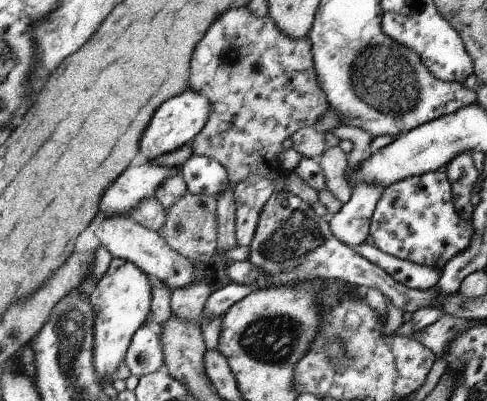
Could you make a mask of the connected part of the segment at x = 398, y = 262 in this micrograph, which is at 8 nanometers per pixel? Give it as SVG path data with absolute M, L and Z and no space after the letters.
M367 241L359 244L357 252L372 264L385 270L393 280L407 286L409 289L429 291L441 279L441 270L436 267L417 265L381 252L374 243Z

